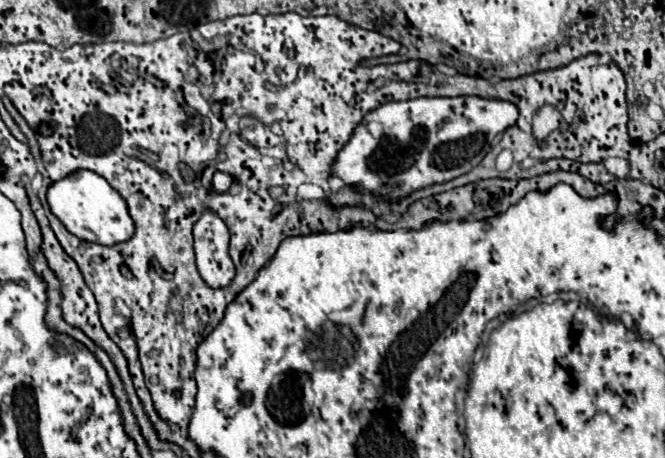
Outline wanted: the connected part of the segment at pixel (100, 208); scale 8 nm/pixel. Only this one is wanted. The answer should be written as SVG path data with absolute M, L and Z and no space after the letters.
M79 170L78 177L68 175L60 181L54 181L48 187L46 193L48 205L52 213L60 219L60 223L76 237L90 241L90 243L100 243L100 245L116 245L122 241L128 241L134 233L134 223L128 215L126 201L120 197L116 189L108 185L104 177L90 170Z

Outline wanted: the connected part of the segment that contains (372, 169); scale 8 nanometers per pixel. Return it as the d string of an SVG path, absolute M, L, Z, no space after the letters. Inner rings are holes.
M418 97L408 101L392 101L370 111L364 121L354 129L350 141L340 149L332 163L332 175L340 177L354 193L370 193L378 199L402 199L410 193L430 187L434 183L446 183L474 169L488 153L494 137L518 119L516 105L498 99L482 97ZM376 121L382 125L382 135L372 137L366 131L366 123ZM388 165L410 165L398 173L388 171Z

